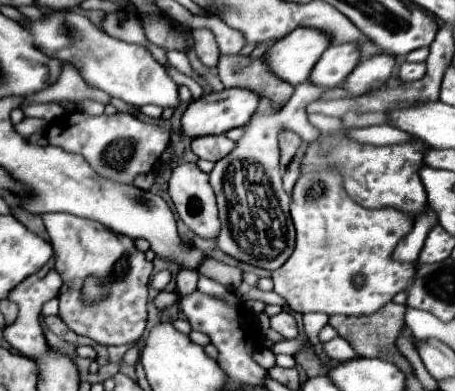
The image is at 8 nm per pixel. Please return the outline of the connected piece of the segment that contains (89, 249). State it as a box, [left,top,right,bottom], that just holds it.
[42,214,152,344]

